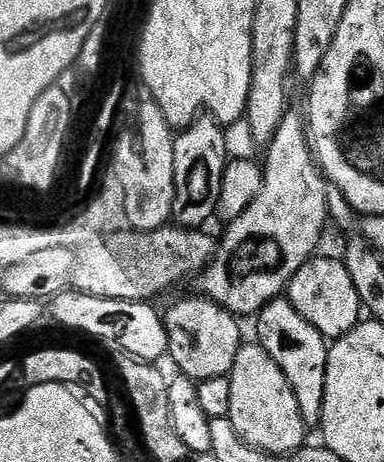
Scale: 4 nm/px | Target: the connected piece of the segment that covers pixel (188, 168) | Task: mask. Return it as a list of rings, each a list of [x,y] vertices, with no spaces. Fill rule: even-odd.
[[[202,116],[187,126],[174,139],[176,152],[176,200],[173,221],[188,230],[205,227],[209,218],[216,215],[216,204],[220,200],[220,184],[224,180],[224,168],[228,161],[228,134],[219,123],[209,116]]]

